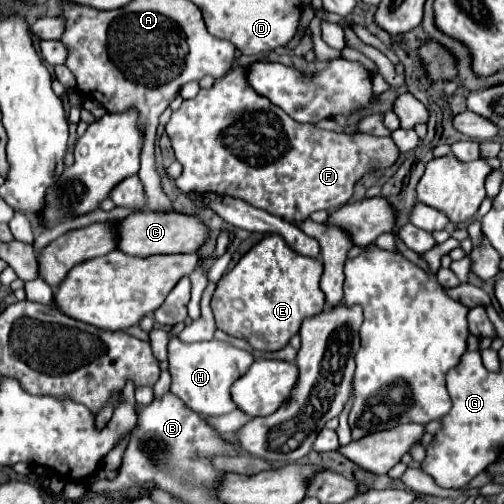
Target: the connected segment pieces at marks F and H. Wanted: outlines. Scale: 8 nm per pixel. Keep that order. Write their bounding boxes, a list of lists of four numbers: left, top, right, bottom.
[[165,67,399,225],[169,337,255,417]]

